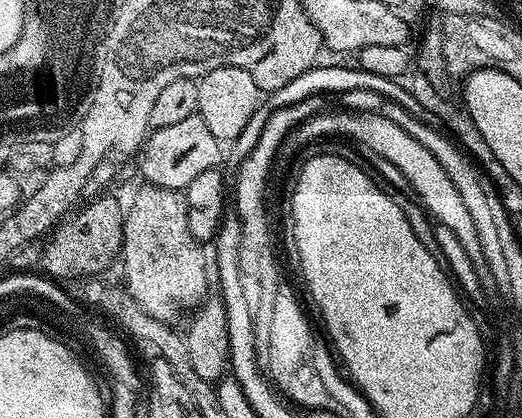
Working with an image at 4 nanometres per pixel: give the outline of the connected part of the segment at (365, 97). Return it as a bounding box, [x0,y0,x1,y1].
[340,90,499,252]

